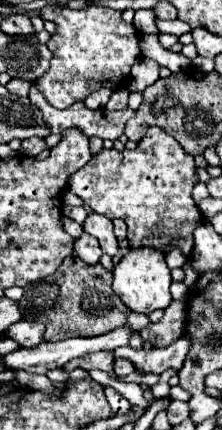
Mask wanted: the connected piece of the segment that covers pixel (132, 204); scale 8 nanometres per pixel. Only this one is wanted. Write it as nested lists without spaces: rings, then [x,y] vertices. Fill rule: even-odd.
[[[156,126],[148,130],[144,140],[134,150],[124,152],[118,152],[116,148],[102,150],[98,156],[92,156],[92,160],[84,168],[80,168],[74,176],[70,176],[72,194],[80,196],[86,206],[108,218],[122,218],[128,224],[130,248],[150,246],[166,254],[172,252],[174,248],[180,248],[186,256],[190,256],[194,248],[194,230],[204,222],[204,216],[192,198],[192,188],[196,184],[198,176],[194,158],[188,156],[170,134],[166,134],[162,128]]]

